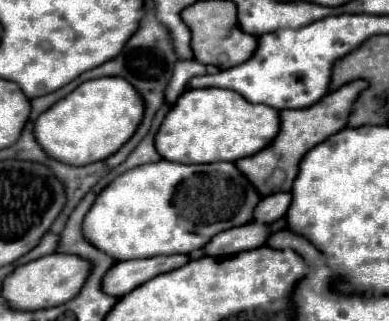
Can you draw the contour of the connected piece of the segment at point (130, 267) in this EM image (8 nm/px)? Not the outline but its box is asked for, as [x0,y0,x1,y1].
[103,254,191,296]

